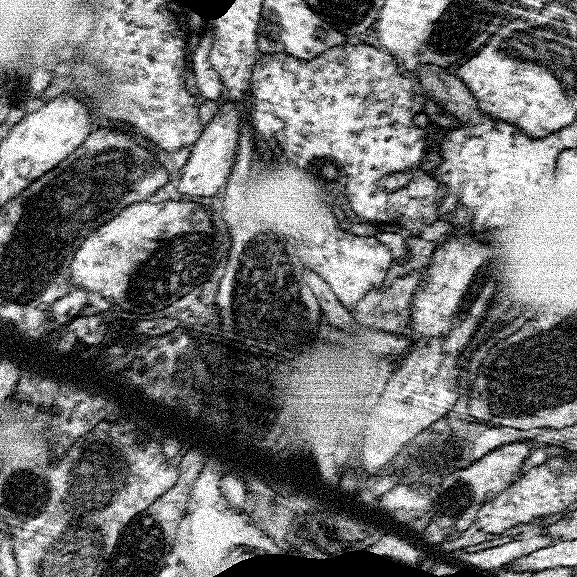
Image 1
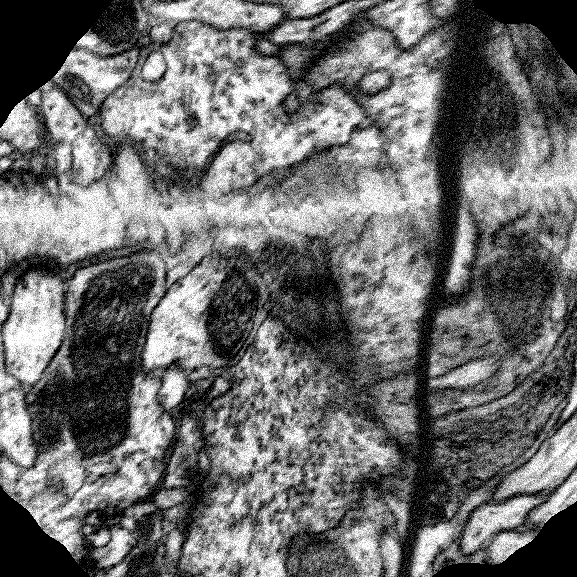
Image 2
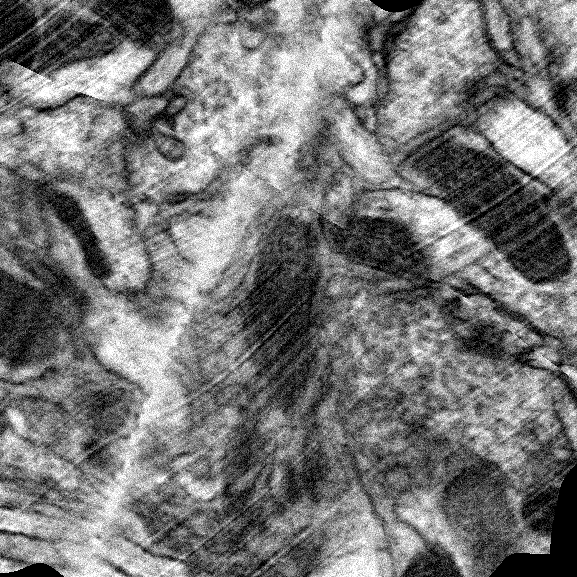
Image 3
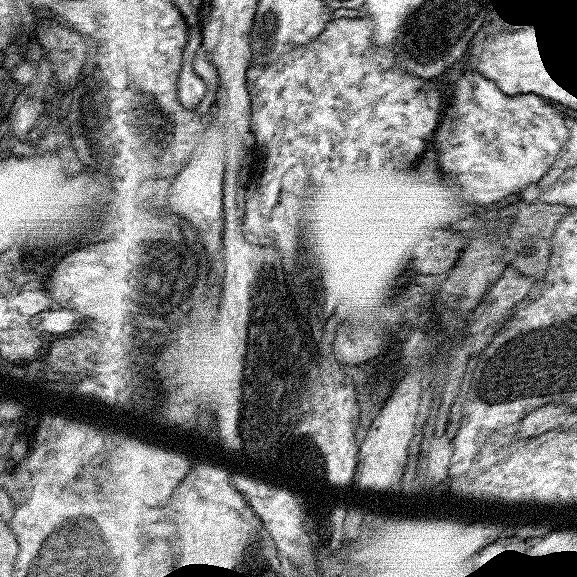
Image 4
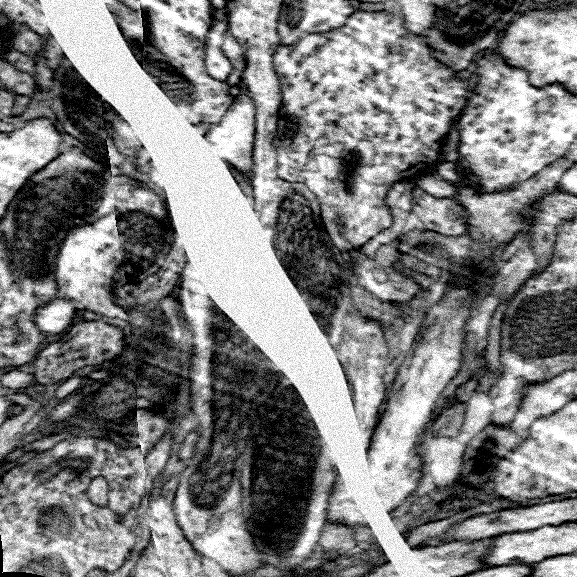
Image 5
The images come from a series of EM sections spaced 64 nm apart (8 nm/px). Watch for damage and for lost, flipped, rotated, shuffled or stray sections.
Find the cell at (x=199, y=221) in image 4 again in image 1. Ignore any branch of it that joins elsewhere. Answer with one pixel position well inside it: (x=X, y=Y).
(x=213, y=158)

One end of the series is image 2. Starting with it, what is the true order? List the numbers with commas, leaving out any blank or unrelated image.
2, 3, 1, 5, 4

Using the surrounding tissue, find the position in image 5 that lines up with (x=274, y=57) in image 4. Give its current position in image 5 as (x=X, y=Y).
(x=300, y=45)

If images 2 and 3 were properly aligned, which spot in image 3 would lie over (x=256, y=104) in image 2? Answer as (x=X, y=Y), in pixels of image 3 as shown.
(x=212, y=140)

